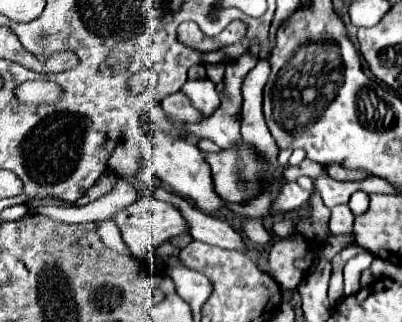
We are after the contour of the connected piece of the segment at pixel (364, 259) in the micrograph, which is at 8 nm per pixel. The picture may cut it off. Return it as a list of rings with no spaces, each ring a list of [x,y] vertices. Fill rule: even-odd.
[[[361,252],[345,264],[345,294],[347,296],[355,294],[359,290],[359,278],[369,268],[371,262],[373,262],[373,254],[371,252]]]

